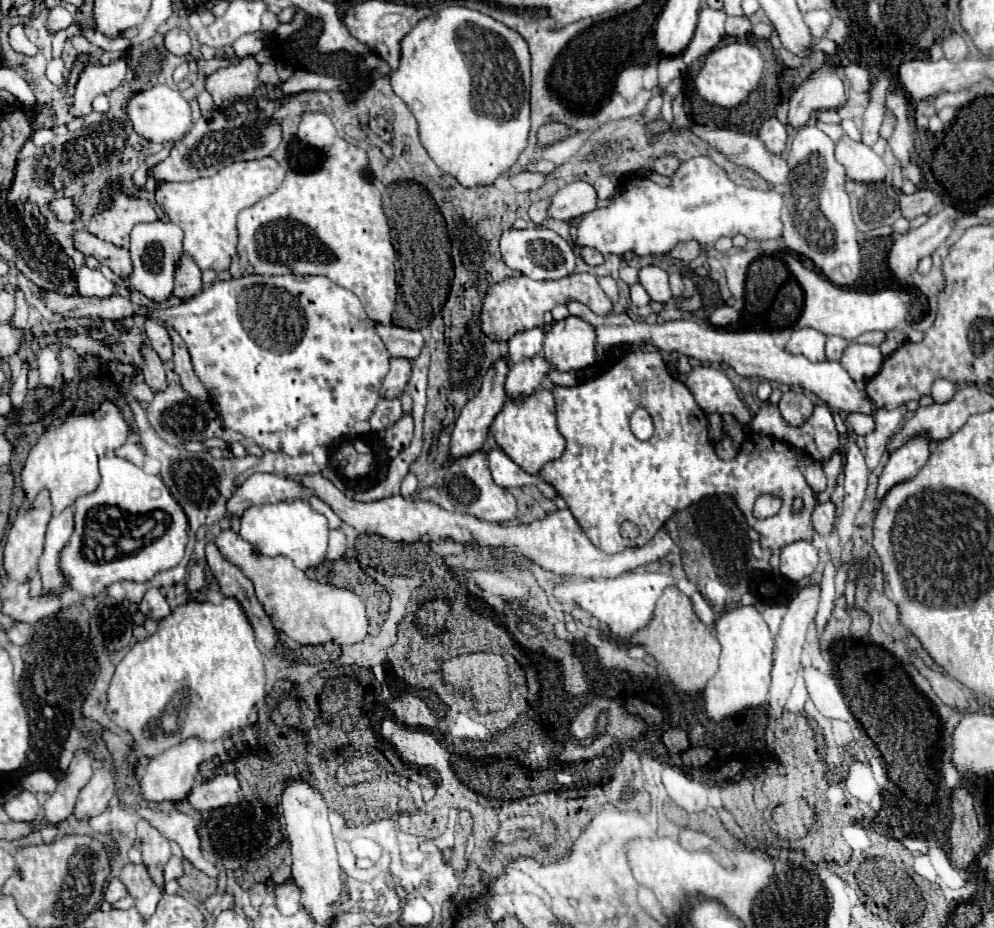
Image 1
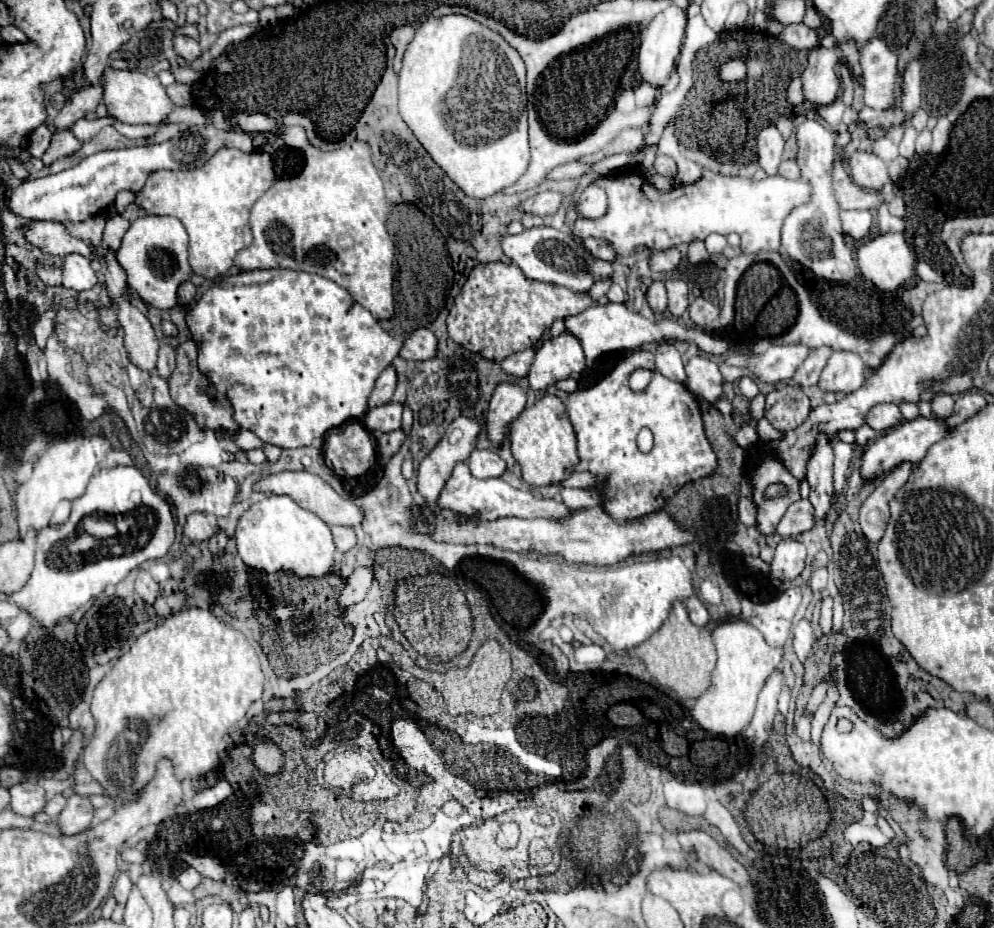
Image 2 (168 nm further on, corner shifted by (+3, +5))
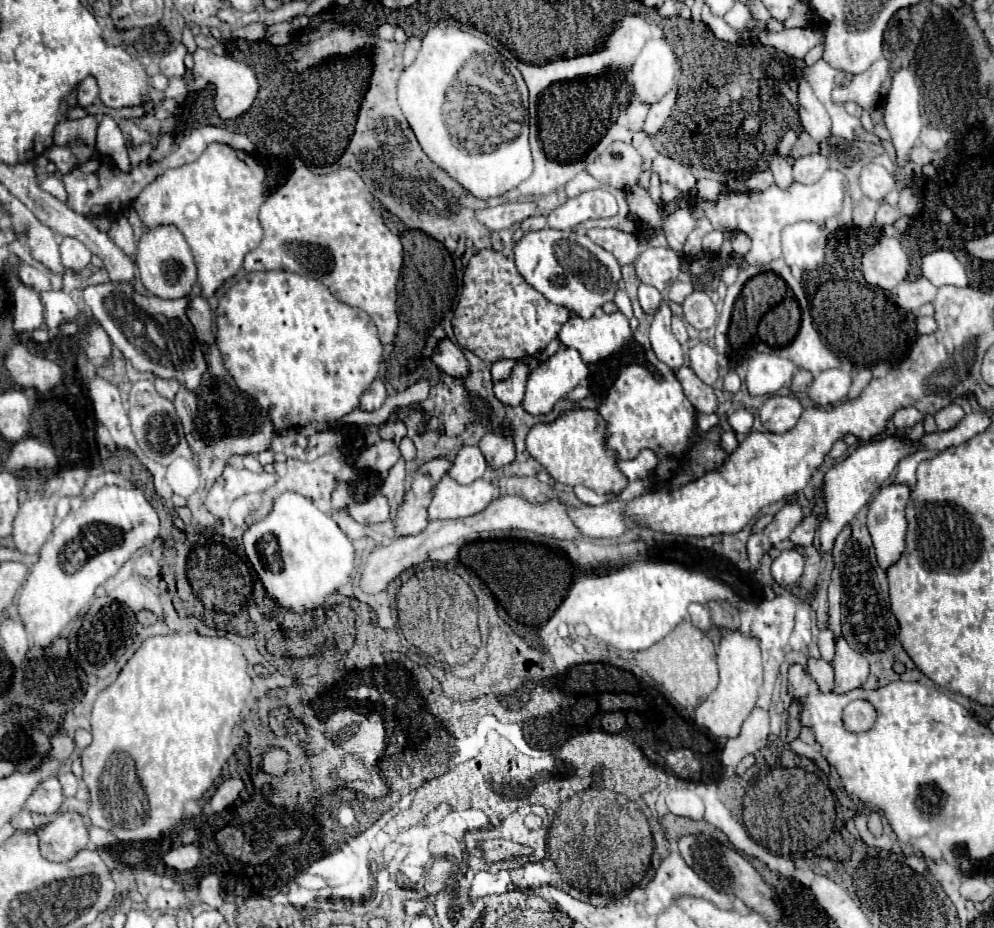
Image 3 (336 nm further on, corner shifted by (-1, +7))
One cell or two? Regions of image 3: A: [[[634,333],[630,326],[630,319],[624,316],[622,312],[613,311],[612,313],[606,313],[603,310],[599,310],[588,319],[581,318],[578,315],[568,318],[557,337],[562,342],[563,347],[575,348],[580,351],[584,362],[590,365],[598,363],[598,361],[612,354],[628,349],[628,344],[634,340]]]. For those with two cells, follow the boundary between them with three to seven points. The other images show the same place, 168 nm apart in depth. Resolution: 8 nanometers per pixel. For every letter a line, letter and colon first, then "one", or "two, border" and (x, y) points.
A: one

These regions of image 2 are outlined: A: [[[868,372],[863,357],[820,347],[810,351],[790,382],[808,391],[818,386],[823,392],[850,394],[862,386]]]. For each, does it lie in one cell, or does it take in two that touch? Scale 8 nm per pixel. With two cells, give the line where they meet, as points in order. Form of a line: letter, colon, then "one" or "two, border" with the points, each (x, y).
A: two, border (833, 351), (819, 373), (817, 385)

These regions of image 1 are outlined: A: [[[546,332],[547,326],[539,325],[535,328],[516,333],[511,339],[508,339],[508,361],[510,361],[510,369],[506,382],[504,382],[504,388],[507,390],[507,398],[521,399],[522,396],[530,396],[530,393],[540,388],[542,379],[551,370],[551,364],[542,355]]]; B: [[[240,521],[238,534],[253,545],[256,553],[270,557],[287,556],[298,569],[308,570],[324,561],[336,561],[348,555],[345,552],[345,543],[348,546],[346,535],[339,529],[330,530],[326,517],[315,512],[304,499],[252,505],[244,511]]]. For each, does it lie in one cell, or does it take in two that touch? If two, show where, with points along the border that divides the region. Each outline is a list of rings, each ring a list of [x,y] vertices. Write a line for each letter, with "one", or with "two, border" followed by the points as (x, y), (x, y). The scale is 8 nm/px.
A: two, border (541, 353), (539, 352), (510, 364)
B: two, border (329, 529), (325, 554), (326, 560)

